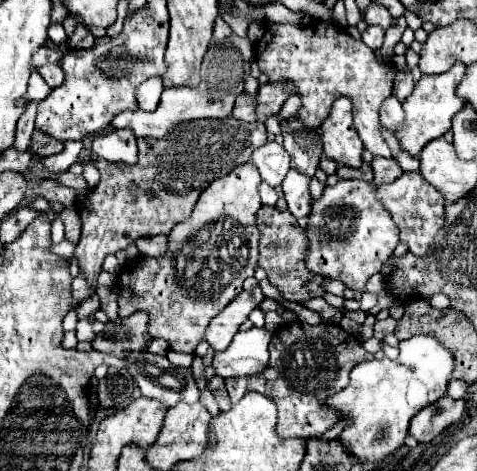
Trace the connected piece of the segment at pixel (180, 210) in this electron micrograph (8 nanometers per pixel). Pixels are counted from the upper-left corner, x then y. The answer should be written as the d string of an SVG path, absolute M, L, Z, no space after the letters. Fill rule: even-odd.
M229 115L225 119L201 119L177 125L173 133L163 139L139 139L139 161L129 167L95 159L93 163L101 171L101 181L85 199L77 201L83 229L75 249L79 267L93 293L75 307L77 317L85 319L99 311L97 277L103 271L105 255L117 253L141 237L167 235L177 223L191 215L201 191L213 179L247 163L251 153L265 141L267 131L263 123L245 123Z

